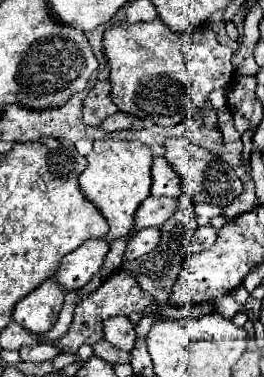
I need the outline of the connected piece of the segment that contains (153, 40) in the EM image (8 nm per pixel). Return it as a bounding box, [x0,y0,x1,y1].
[104,18,234,126]

